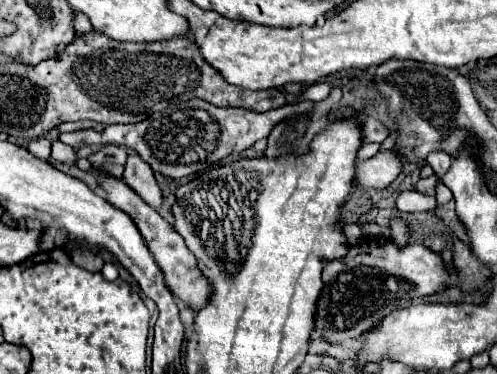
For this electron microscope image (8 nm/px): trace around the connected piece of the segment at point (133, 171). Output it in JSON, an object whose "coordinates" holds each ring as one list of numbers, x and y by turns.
{"coordinates":[[130,154,124,170,124,182,138,194,146,204,158,208,162,204,162,192,156,184,152,168,138,156]]}

